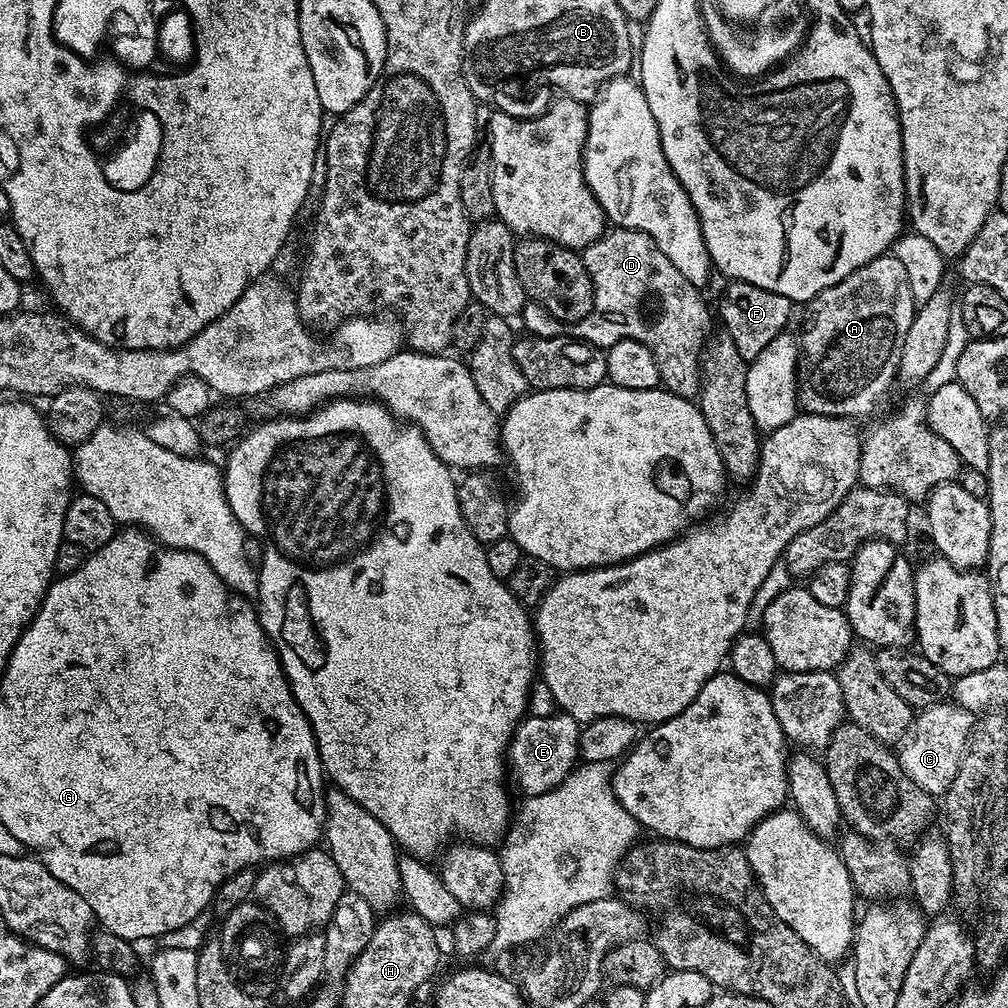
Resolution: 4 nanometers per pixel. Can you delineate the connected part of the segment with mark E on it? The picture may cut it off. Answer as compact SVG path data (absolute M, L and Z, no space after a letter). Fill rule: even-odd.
M563 714L546 718L528 716L520 721L508 742L506 768L525 797L557 788L573 772L580 760L581 731L582 725L573 716Z

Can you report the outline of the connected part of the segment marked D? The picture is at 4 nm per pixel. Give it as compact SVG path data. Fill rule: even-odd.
M616 226L605 231L588 249L594 254L594 258L600 258L600 272L610 272L610 292L602 292L602 296L598 296L598 314L594 317L595 322L610 320L610 342L642 342L642 346L646 346L656 355L660 384L663 387L679 396L699 397L700 358L704 351L704 341L710 335L708 308L700 297L701 289L686 282L686 278L682 278L682 274L674 270L674 262L670 262L670 258L666 258L666 254L658 250L656 243L645 232Z

